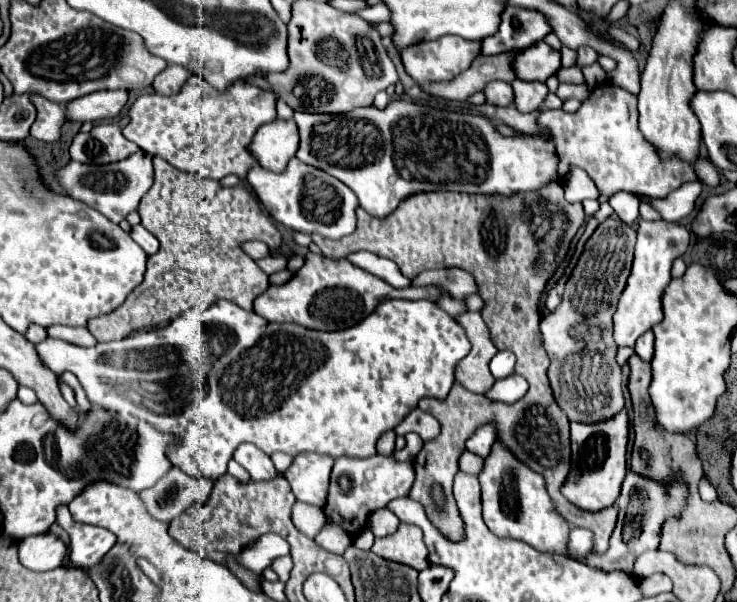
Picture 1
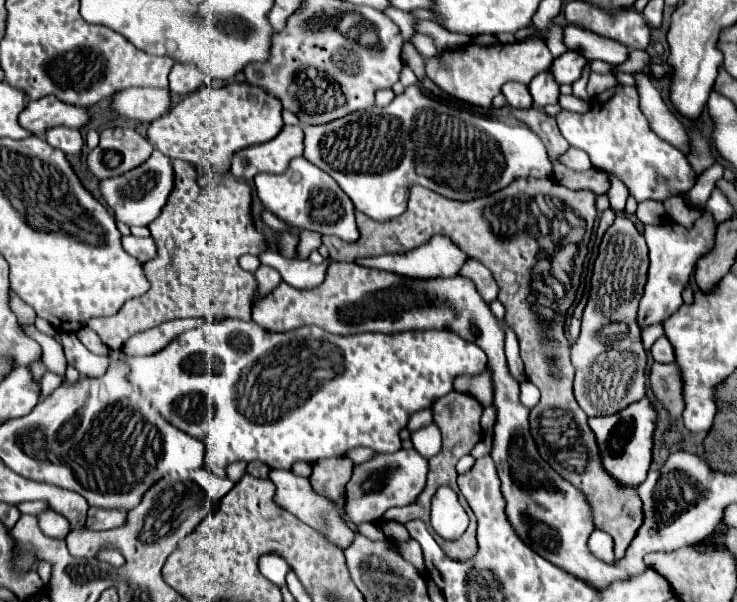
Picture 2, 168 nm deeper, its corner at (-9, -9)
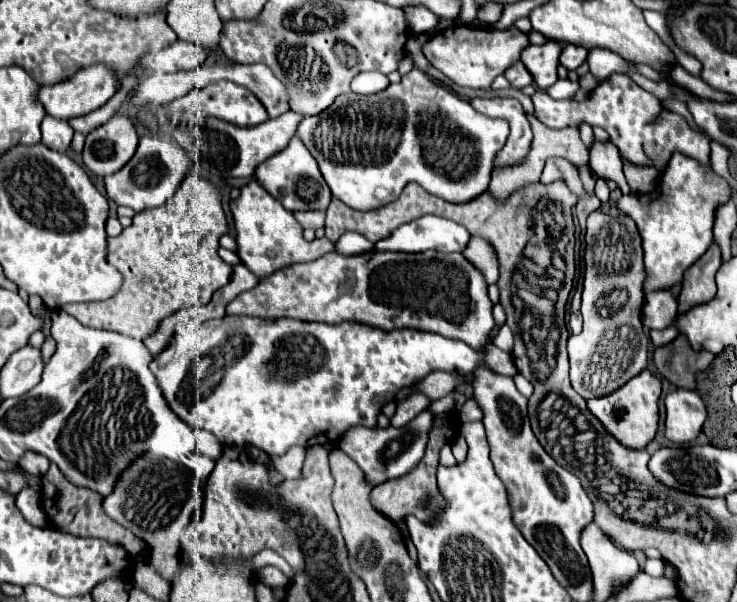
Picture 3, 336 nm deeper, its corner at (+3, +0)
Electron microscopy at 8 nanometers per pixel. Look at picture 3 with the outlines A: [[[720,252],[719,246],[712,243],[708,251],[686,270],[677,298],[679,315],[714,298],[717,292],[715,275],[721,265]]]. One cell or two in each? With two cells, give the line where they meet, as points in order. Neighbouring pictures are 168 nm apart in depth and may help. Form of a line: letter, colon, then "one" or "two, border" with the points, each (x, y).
A: one

